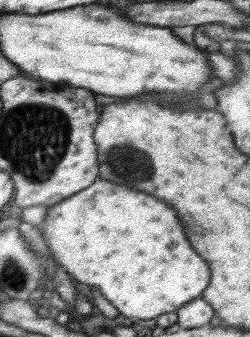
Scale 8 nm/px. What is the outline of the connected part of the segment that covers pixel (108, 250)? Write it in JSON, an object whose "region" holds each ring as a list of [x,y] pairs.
{"region":[[[98,177],[91,187],[49,206],[45,219],[38,223],[38,227],[52,258],[70,277],[101,289],[103,297],[111,301],[111,305],[115,305],[125,317],[153,319],[175,312],[191,299],[197,299],[209,285],[209,265],[191,249],[177,211],[165,201],[147,193],[131,191]]]}

